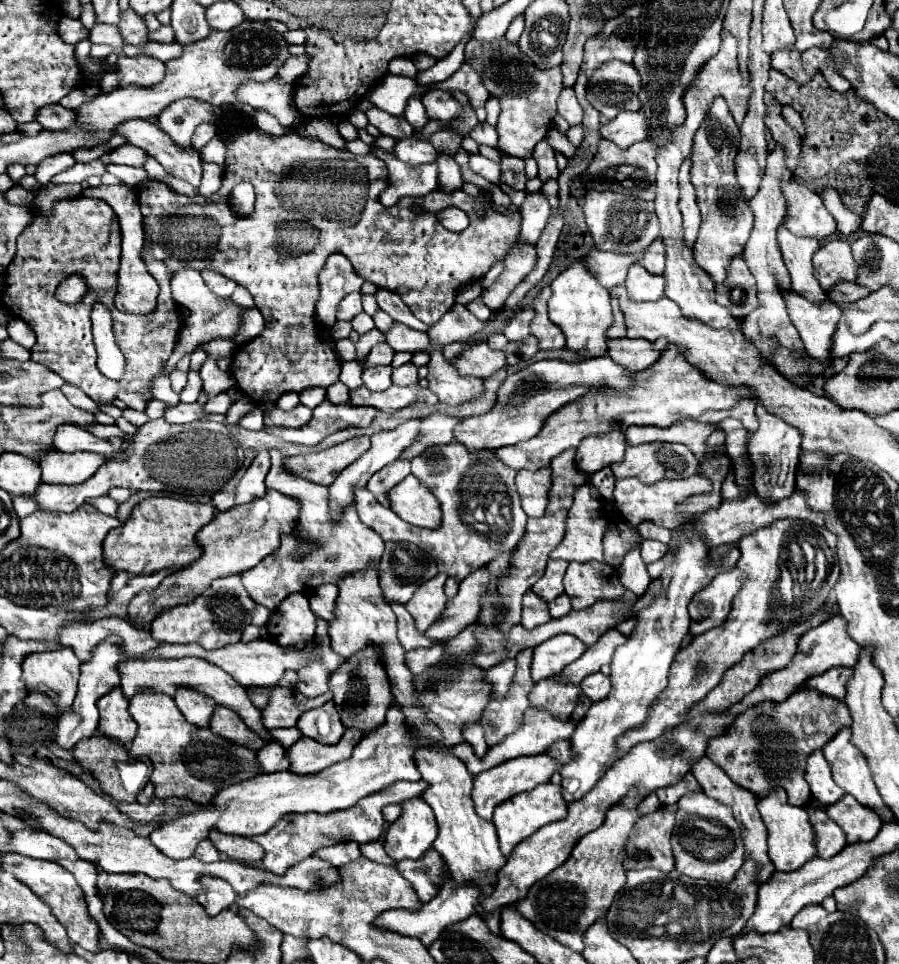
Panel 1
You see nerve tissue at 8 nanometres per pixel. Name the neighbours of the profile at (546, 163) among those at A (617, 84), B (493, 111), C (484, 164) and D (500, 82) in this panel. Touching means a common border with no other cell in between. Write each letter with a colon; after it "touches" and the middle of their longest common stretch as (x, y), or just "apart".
A: apart
B: apart
C: apart
D: touches (535, 145)

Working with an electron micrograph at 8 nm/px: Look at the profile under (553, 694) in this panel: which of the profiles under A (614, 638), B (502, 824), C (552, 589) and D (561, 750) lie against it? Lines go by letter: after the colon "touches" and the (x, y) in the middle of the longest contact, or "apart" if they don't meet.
A: touches (569, 680)
B: apart
C: apart
D: apart

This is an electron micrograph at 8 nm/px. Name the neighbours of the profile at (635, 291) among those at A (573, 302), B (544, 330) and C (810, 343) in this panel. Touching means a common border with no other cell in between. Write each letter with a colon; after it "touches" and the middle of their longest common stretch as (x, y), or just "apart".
A: apart
B: apart
C: apart

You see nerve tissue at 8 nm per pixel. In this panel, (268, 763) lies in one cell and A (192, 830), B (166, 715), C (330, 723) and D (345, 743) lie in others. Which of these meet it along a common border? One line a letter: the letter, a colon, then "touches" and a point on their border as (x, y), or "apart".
A: touches (272, 773)
B: touches (257, 763)
C: apart
D: touches (287, 758)

